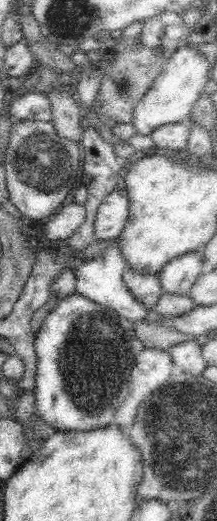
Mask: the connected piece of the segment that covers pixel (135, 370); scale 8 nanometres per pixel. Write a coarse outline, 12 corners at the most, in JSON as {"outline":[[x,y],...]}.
{"outline":[[145,347],[115,415],[129,431],[139,405],[161,388],[174,365],[169,350]]}

